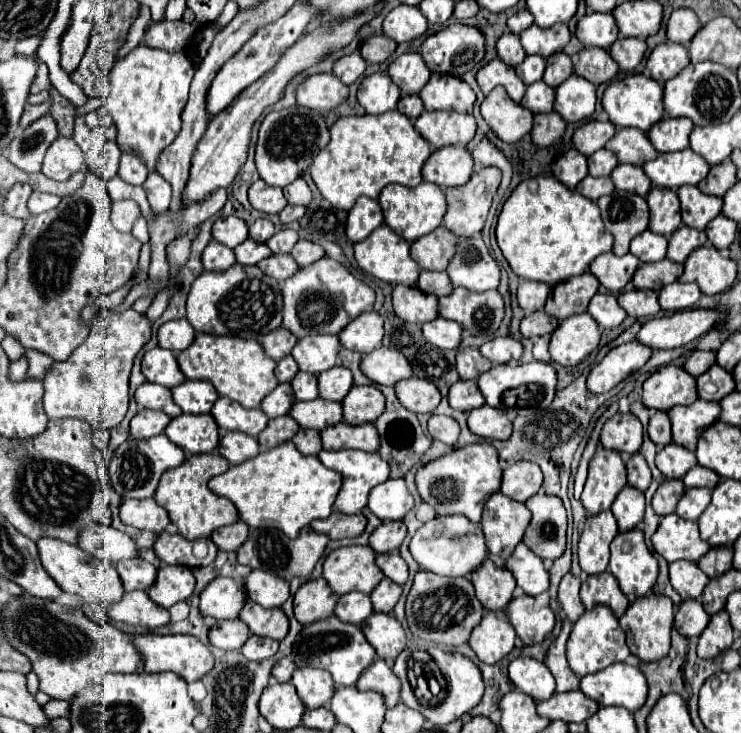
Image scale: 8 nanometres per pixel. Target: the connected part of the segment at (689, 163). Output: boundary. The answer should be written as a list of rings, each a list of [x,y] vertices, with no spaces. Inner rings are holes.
[[[690,148],[658,154],[656,160],[650,160],[642,168],[652,184],[668,190],[678,190],[684,184],[698,184],[710,170],[708,162]]]

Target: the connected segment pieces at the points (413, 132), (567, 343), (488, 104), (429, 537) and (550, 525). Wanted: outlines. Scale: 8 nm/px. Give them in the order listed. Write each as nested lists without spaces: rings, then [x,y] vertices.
[[[398,110],[384,112],[380,116],[364,114],[364,116],[342,116],[338,118],[332,128],[330,128],[330,142],[324,146],[318,156],[310,164],[310,176],[314,184],[318,186],[320,194],[336,208],[350,210],[356,202],[358,196],[368,196],[368,198],[378,198],[380,190],[386,184],[402,184],[402,186],[418,186],[422,182],[420,168],[424,160],[430,156],[428,142],[420,136],[420,132],[414,128],[408,116],[400,114]]]
[[[588,312],[568,316],[550,338],[550,356],[562,366],[576,366],[598,346],[598,342],[600,330]]]
[[[500,86],[484,98],[480,108],[492,132],[504,142],[518,142],[532,128],[534,114],[514,102]]]
[[[442,516],[426,522],[410,540],[410,552],[414,560],[430,572],[438,572],[440,576],[466,576],[486,558],[486,544],[478,524],[470,524],[464,516]]]
[[[536,494],[526,500],[532,520],[524,532],[524,544],[540,558],[556,560],[566,548],[566,510],[558,496]]]

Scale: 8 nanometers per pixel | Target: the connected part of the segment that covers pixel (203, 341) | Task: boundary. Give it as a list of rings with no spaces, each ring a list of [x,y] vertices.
[[[196,334],[194,342],[186,350],[178,352],[176,358],[178,358],[178,366],[186,378],[212,382],[220,396],[236,400],[244,408],[260,406],[262,398],[278,386],[278,382],[274,378],[276,362],[264,354],[258,340],[238,338],[238,336]]]

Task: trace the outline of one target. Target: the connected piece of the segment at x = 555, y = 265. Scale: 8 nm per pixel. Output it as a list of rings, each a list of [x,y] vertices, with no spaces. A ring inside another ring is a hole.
[[[536,176],[520,182],[514,188],[512,196],[506,200],[496,226],[498,246],[504,258],[508,260],[512,272],[518,278],[546,282],[550,286],[556,286],[558,282],[564,282],[572,276],[582,274],[598,254],[612,250],[612,236],[604,236],[604,234],[606,230],[600,218],[600,208],[592,200],[560,184],[554,176]]]

